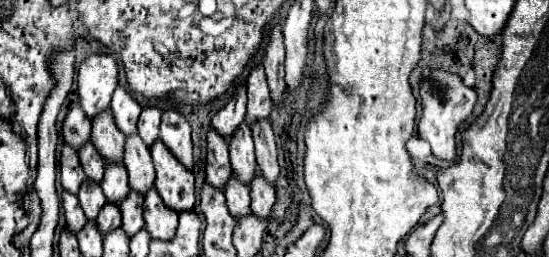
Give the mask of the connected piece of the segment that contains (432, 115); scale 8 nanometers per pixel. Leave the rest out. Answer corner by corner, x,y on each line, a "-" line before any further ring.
442,70
430,72
428,80
422,80
420,84
420,96
422,96
422,116
418,124
418,136
430,142
432,154
440,160
456,160
458,158
458,132
466,118
472,114
476,104
476,92
474,88
466,88
462,80
456,74
448,74

